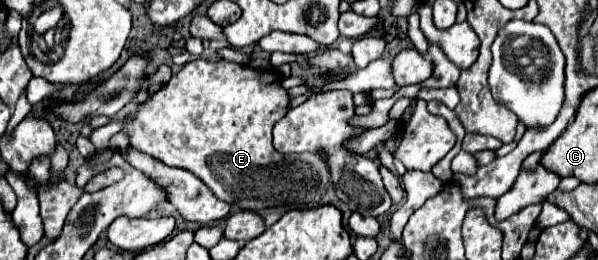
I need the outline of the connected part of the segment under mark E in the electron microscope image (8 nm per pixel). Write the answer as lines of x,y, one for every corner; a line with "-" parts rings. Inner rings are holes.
189,61
171,81
153,93
145,103
129,103
113,117
91,117
89,125
93,129
103,127
111,121
125,123
123,133
129,135
131,147
161,159
171,167
183,167
197,175
217,199
231,205
241,205
247,211
259,211
265,207
289,205
291,209
315,207
321,203
323,187
329,181
329,171
321,153
303,153
303,155
283,155
271,145
273,125
287,113
289,97
287,91
279,87
279,75
275,71
257,73
255,69
231,61

